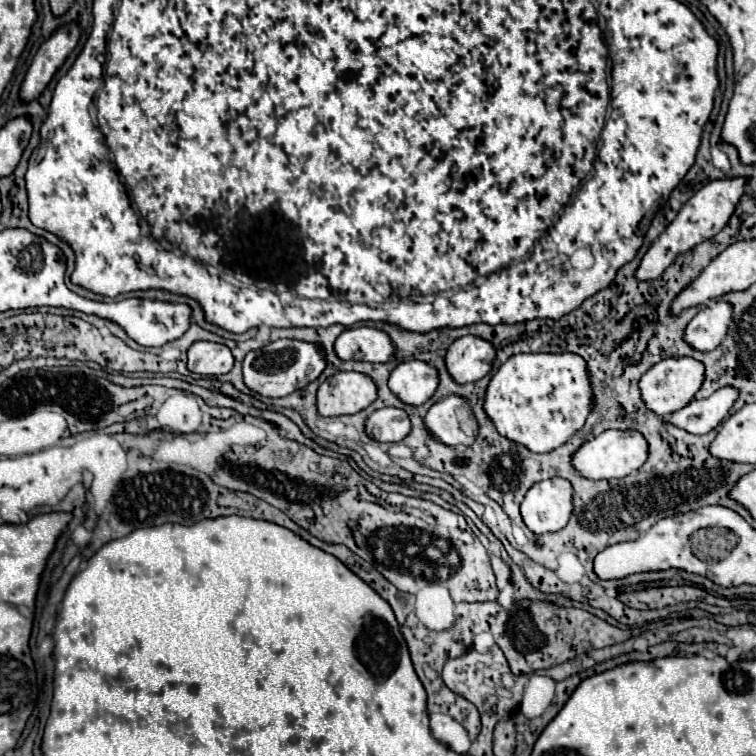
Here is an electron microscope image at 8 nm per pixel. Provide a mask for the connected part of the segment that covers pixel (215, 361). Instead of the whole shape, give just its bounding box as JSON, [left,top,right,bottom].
[188,341,234,377]

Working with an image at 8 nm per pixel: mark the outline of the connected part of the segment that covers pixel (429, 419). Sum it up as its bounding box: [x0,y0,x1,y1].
[424,395,478,445]

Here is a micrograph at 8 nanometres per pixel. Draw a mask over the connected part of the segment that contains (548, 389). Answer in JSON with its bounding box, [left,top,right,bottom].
[484,353,592,453]

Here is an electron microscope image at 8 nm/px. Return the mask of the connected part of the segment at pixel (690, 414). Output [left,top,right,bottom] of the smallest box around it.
[664,387,738,433]

